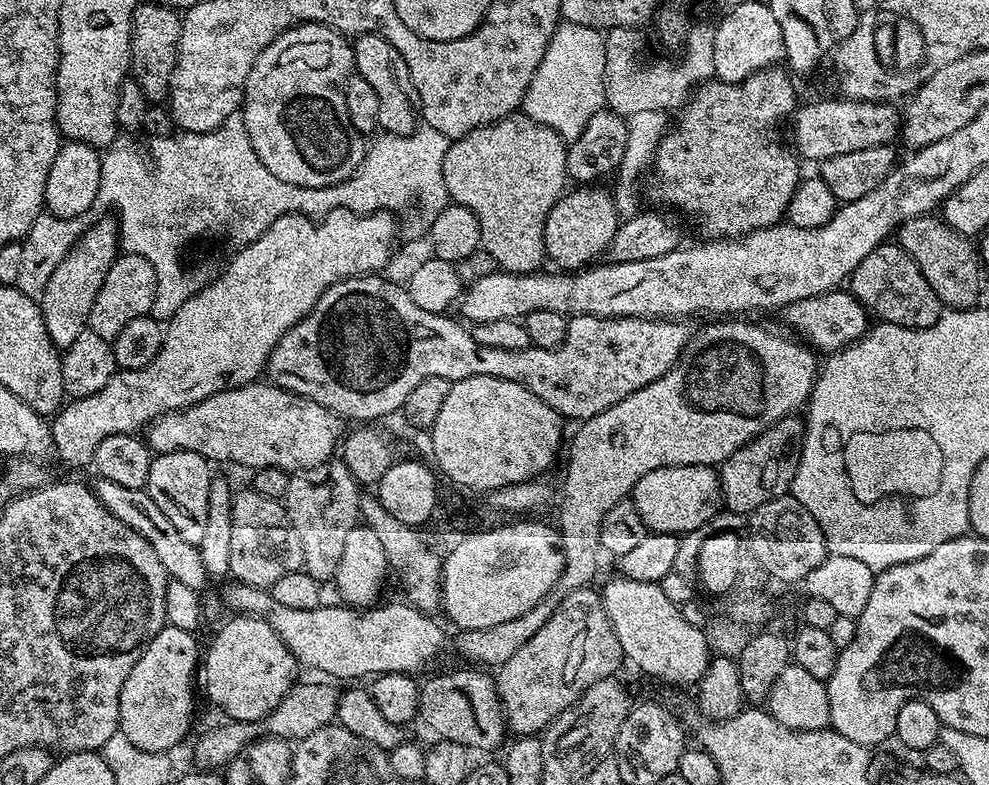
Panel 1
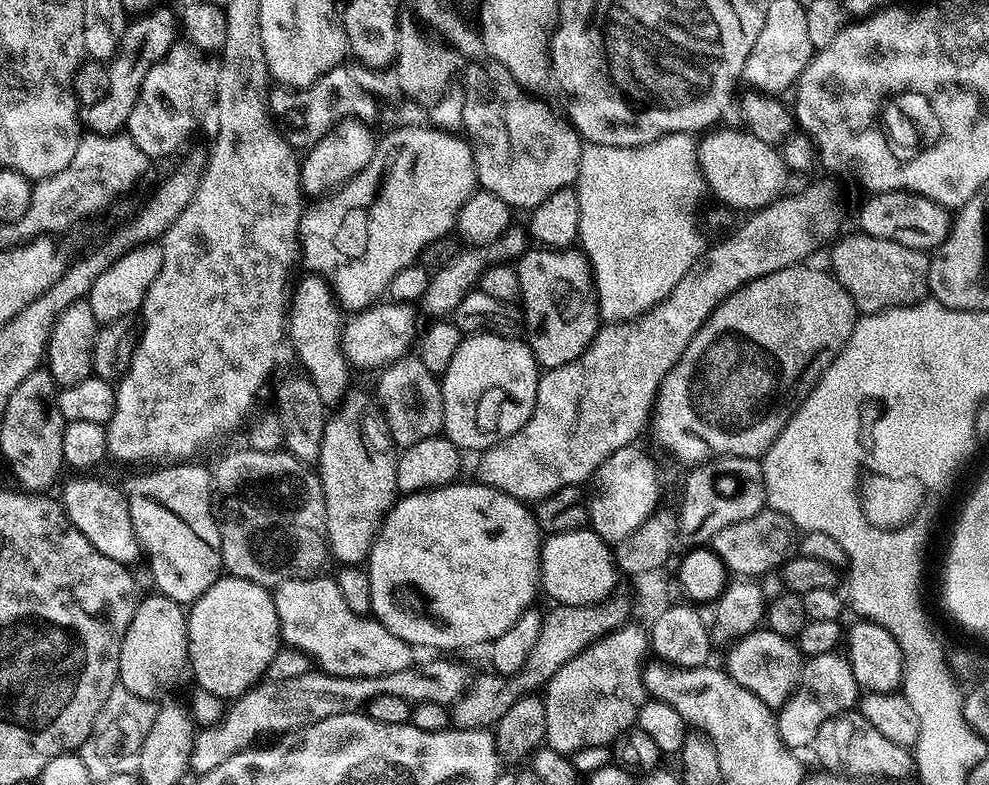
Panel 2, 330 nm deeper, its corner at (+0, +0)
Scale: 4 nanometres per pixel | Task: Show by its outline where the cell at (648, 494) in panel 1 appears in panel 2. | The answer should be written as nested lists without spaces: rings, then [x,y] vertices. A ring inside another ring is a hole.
[[[631,447],[618,450],[602,462],[591,481],[587,497],[588,524],[609,546],[615,546],[626,534],[638,530],[646,518],[657,511],[660,500],[660,472],[654,461]]]

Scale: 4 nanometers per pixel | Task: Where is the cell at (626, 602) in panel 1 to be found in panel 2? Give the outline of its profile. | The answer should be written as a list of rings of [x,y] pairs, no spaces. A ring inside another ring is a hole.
[[[591,527],[548,536],[540,546],[542,592],[556,604],[590,606],[607,600],[616,588],[616,558],[613,549]]]

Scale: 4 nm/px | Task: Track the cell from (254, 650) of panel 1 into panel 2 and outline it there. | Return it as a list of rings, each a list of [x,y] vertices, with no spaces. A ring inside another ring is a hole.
[[[224,574],[214,582],[214,586],[210,586],[210,590],[206,590],[206,594],[202,594],[190,605],[186,615],[188,617],[190,676],[192,672],[199,688],[210,690],[210,694],[228,702],[261,683],[274,654],[282,647],[276,601],[269,589],[262,587],[261,584]]]

